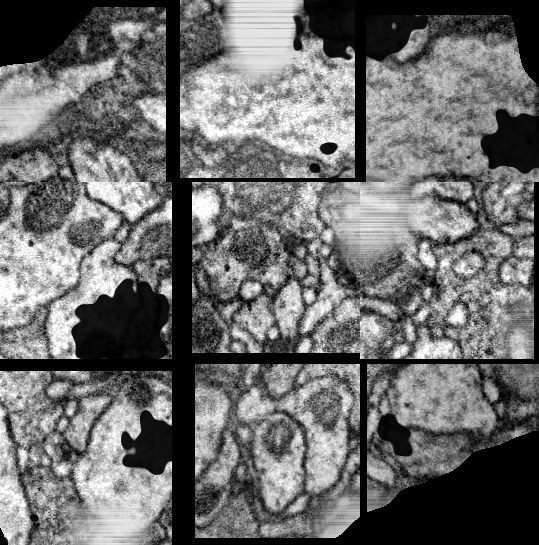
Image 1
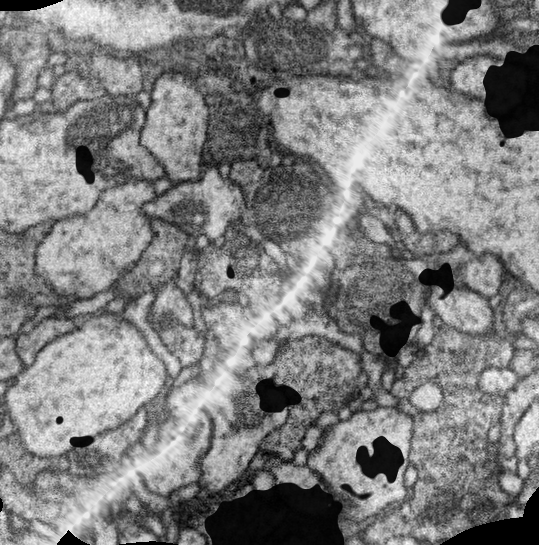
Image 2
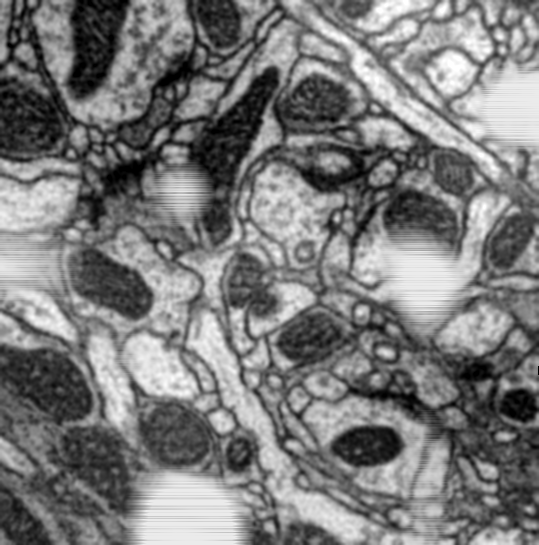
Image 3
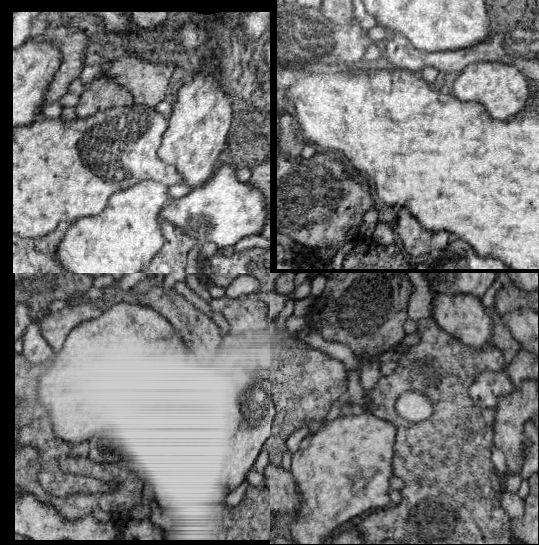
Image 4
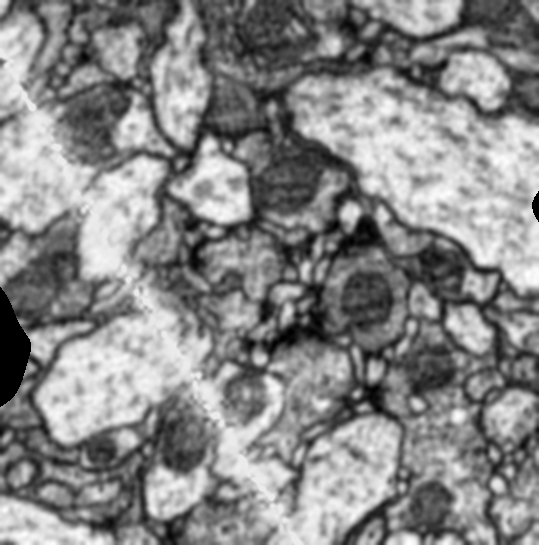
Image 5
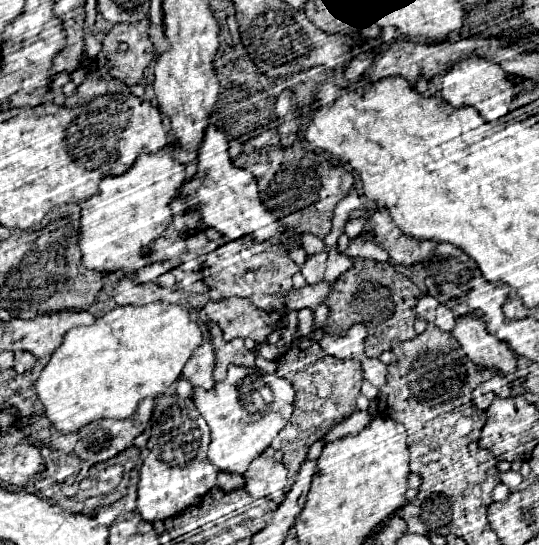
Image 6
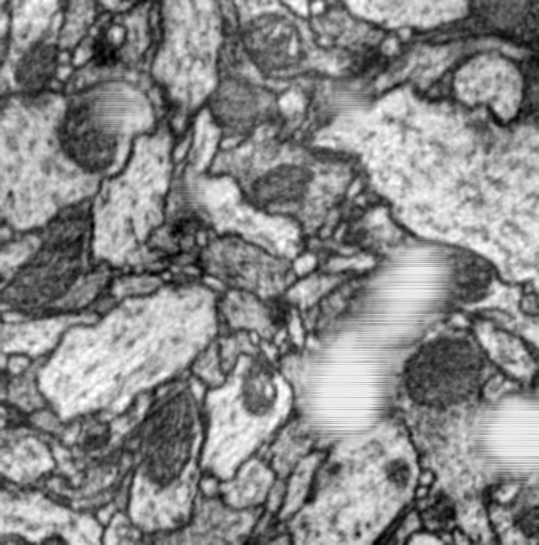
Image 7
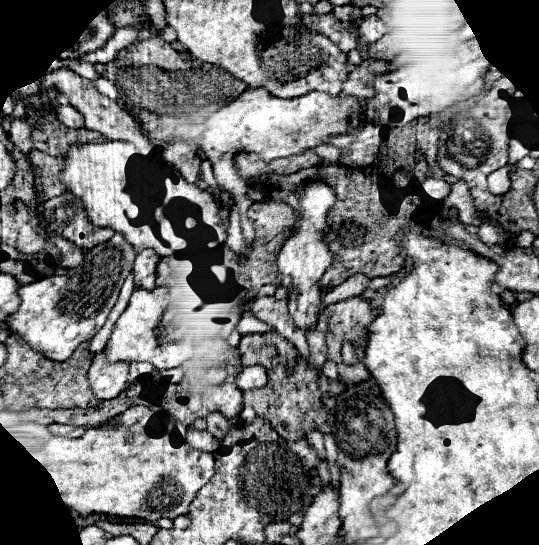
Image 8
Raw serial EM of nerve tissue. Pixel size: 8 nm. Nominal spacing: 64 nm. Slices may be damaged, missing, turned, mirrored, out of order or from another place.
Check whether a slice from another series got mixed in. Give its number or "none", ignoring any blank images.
3

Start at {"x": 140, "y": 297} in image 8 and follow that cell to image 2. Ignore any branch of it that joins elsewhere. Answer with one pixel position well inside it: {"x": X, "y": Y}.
{"x": 242, "y": 412}

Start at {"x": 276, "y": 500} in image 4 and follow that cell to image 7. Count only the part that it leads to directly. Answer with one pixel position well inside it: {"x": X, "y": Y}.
{"x": 247, "y": 489}

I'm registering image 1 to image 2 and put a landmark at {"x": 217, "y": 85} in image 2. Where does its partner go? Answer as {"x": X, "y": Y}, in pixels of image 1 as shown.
{"x": 121, "y": 125}

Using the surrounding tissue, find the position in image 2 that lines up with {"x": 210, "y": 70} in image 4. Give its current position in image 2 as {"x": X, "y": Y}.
{"x": 182, "y": 60}

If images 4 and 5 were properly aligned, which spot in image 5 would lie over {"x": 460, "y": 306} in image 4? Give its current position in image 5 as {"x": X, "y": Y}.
{"x": 460, "y": 308}

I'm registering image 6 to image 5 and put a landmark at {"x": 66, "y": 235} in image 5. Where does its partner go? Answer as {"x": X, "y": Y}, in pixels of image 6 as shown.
{"x": 59, "y": 228}

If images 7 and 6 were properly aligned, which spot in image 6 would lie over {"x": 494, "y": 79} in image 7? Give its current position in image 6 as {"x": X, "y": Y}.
{"x": 480, "y": 85}

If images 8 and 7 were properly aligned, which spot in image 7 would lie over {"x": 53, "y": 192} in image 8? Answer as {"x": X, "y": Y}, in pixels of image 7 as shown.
{"x": 77, "y": 425}

